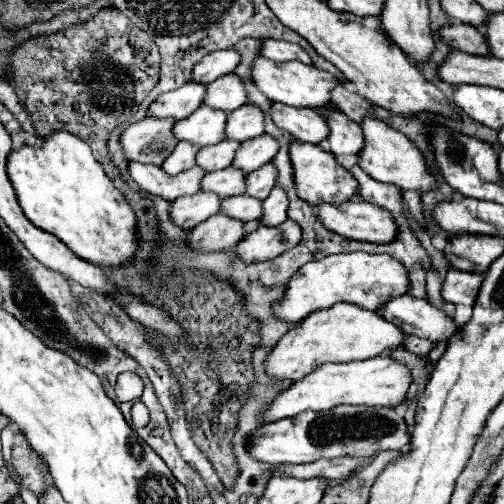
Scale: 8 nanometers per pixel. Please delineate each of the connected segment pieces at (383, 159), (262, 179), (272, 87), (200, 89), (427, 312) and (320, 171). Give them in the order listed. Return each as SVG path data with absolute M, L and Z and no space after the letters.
M365 118L361 128L365 134L365 148L359 154L359 164L371 178L385 184L395 184L401 190L429 192L437 188L437 178L431 174L425 156L405 134L393 130L391 126L387 126L383 120L377 118Z
M269 162L247 176L247 190L245 192L249 196L265 200L265 196L269 196L275 182L277 182L277 168L275 168L275 164Z
M257 58L253 64L253 80L257 88L269 96L273 102L281 102L295 108L325 108L331 104L331 90L341 84L333 74L319 70L315 66L307 66L301 62L273 62L265 58Z
M189 82L173 92L165 92L159 96L159 100L155 100L151 104L149 116L157 116L157 118L173 116L177 120L183 120L183 118L191 116L191 112L203 104L205 88L207 86L203 86L203 84Z
M409 294L393 298L379 310L379 314L407 334L433 342L447 342L459 332L459 324L451 316L431 306L429 300L419 300Z
M293 142L291 144L291 162L295 170L295 184L297 184L297 194L303 198L307 204L317 206L317 204L333 204L339 206L343 202L349 202L353 196L359 192L359 182L355 176L343 168L331 152L325 152L321 146L313 144L303 144L303 142Z

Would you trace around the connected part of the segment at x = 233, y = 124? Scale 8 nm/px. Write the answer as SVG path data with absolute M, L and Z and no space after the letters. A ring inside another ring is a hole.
M241 106L229 114L227 130L225 130L227 138L245 142L249 138L261 136L265 132L263 120L265 120L265 114L259 106Z

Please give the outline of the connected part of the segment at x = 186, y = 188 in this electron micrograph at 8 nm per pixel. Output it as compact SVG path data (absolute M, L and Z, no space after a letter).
M131 162L129 174L143 192L159 194L165 200L173 202L185 194L197 194L197 190L201 190L201 176L205 176L207 172L203 168L193 166L191 170L185 170L177 176L169 176L155 164Z

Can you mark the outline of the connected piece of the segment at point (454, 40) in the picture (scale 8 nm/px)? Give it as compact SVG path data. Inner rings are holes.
M449 24L441 32L441 40L473 56L489 56L489 48L485 48L485 34L471 24Z

